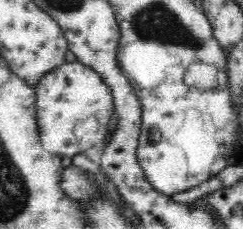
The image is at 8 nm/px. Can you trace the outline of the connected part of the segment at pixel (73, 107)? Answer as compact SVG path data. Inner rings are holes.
M78 59L75 62L63 63L60 67L47 73L36 85L37 120L39 136L52 154L73 158L96 145L98 141L105 141L112 131L115 112L115 101L111 87L103 77L89 65ZM94 117L98 121L96 133L88 133L76 139L76 125L84 123L86 119Z

